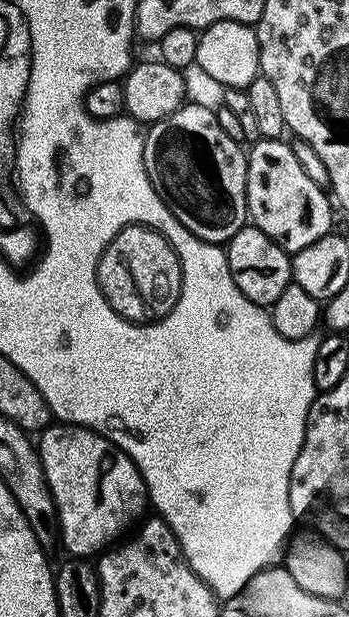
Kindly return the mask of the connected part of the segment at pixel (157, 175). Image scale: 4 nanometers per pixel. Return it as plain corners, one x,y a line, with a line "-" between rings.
183,104
167,118
153,123
144,134
144,168
148,172
148,180
152,188
164,200
166,207
200,240
225,244
229,242
242,226
247,225
246,213
246,160
247,151
239,142
232,140
224,128
220,128
218,115
206,106
190,106

